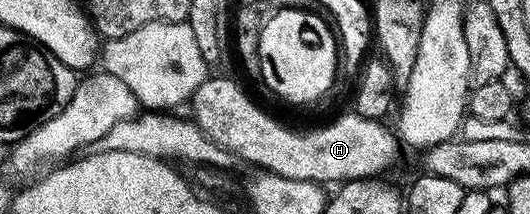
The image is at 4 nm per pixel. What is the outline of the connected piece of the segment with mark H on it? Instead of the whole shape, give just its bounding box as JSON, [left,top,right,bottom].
[191,75,398,186]

